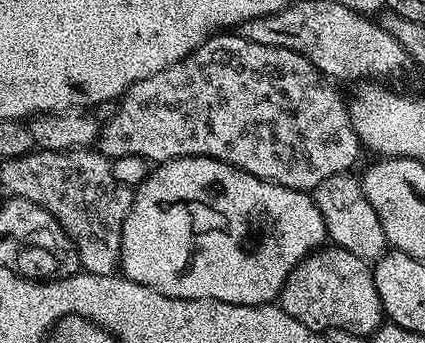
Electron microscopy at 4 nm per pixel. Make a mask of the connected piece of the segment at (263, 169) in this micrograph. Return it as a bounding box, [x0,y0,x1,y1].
[97,32,361,191]

